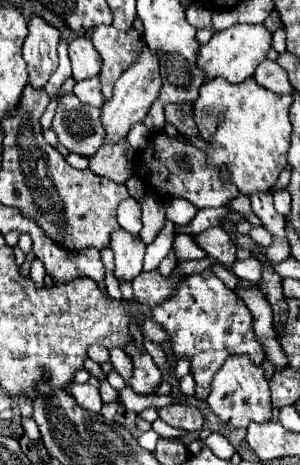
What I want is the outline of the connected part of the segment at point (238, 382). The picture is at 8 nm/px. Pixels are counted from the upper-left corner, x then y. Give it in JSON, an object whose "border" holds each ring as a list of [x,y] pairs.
{"border":[[[235,354],[225,360],[221,370],[213,376],[211,394],[207,398],[211,410],[227,424],[235,428],[247,428],[251,422],[271,420],[271,400],[269,400],[269,380],[265,378],[263,366],[251,362],[247,354]]]}

